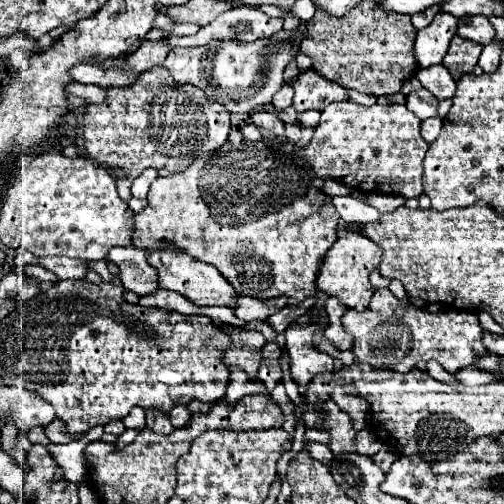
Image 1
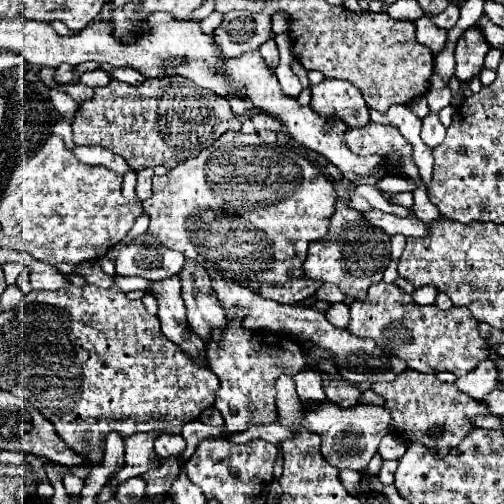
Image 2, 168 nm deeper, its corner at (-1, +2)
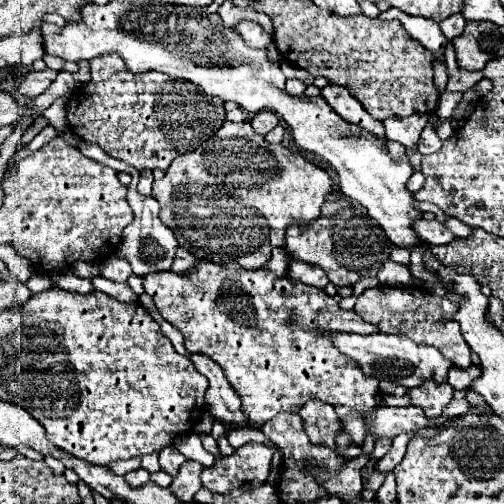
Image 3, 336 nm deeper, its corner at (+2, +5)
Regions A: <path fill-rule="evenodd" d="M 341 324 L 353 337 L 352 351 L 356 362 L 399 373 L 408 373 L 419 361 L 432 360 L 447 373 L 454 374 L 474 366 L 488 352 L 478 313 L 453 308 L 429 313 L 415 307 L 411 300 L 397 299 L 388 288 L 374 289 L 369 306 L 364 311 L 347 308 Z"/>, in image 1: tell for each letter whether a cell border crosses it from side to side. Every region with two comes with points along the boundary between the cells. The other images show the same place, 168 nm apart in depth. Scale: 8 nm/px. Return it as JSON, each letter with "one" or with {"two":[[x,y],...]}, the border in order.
{"A":"one"}

